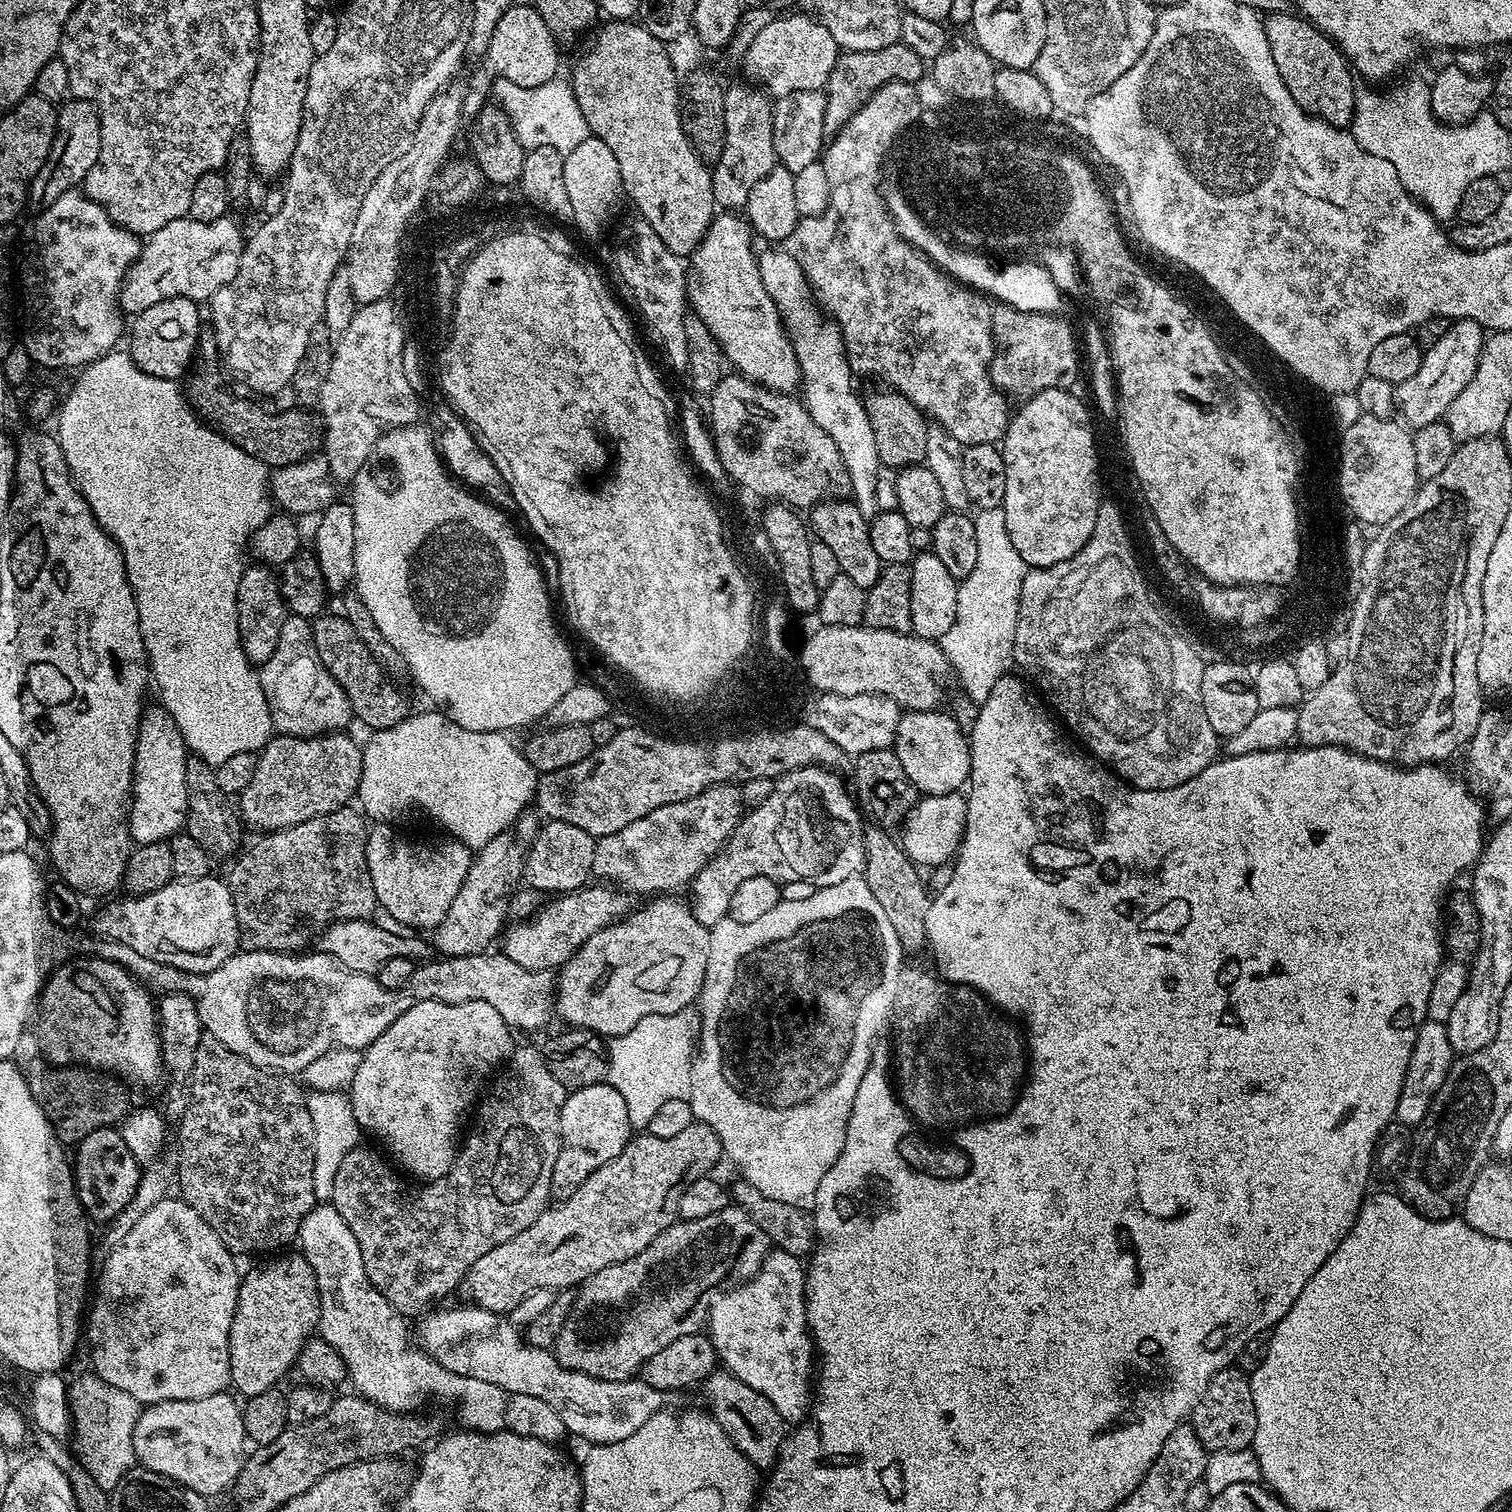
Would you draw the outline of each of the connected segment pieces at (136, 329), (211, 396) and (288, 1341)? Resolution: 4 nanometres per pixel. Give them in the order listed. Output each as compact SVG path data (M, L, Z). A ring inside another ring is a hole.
M179 296L158 302L139 313L132 324L132 337L126 351L141 370L163 380L179 381L196 352L196 339L200 336L200 312L197 301Z
M204 376L194 377L188 388L186 384L186 395L188 403L198 413L201 421L207 422L231 444L237 444L243 452L256 457L265 465L279 466L305 460L321 447L321 421L315 415L312 417L308 413L311 411L303 407L295 406L296 408L288 408L285 412L272 413L263 412L252 404L244 404L240 408L238 397L231 396L228 392L212 392L212 384Z
M293 1252L288 1258L280 1260L266 1268L260 1270L254 1270L241 1279L238 1288L238 1300L237 1307L235 1308L235 1314L233 1316L233 1322L231 1323L230 1330L230 1358L231 1358L231 1378L233 1389L237 1389L242 1393L243 1397L257 1396L260 1393L271 1391L276 1385L274 1385L286 1372L286 1370L299 1359L300 1351L303 1348L306 1337L311 1335L310 1330L315 1329L317 1322L319 1321L319 1300L318 1300L318 1288L315 1282L315 1276L313 1274L310 1264L299 1252Z

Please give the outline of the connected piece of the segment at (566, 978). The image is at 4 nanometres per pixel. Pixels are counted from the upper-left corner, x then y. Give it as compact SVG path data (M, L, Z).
M666 898L649 899L652 900L649 904L630 913L625 920L617 919L598 929L565 961L554 984L554 1012L568 1023L565 1025L576 1030L591 1030L601 1038L621 1036L642 1018L685 1011L691 1005L688 1003L699 997L707 974L708 956L712 952L709 929L698 920L688 904L662 899Z

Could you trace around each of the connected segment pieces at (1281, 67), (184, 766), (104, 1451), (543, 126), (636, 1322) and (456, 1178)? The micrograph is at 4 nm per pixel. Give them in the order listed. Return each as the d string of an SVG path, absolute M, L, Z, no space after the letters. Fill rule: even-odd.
M1291 11L1269 12L1263 17L1264 40L1280 81L1290 90L1294 102L1310 116L1317 116L1335 128L1347 129L1353 116L1354 89L1348 85L1346 57L1319 28Z
M145 707L136 732L135 760L132 768L130 811L126 827L136 842L167 841L185 827L188 815L188 760L183 734L163 707Z
M88 1374L78 1379L68 1390L69 1410L72 1413L72 1437L76 1440L76 1450L82 1458L81 1467L98 1486L109 1492L115 1491L115 1487L121 1482L122 1476L127 1472L131 1464L135 1463L133 1454L132 1436L133 1428L141 1414L141 1404L116 1387L111 1387L95 1374Z
M503 78L495 81L496 96L500 99L497 100L499 107L504 109L508 120L512 123L512 129L516 132L516 137L525 149L551 146L567 153L590 136L588 123L574 98L571 83L564 81L563 84L560 80L560 78L548 80L544 85L533 88L516 85Z
M727 1207L718 1215L711 1215L708 1218L675 1221L640 1254L616 1265L610 1265L590 1276L579 1289L580 1312L582 1308L584 1316L571 1315L568 1321L561 1325L556 1335L554 1353L561 1367L601 1380L621 1380L631 1377L635 1373L633 1371L644 1360L655 1359L668 1341L675 1337L676 1332L672 1330L670 1324L680 1323L695 1306L702 1292L723 1278L732 1258L743 1251L746 1239L765 1240L765 1236L744 1210L740 1216L728 1216ZM728 1220L744 1220L744 1224L752 1228L752 1236L748 1236L748 1232L744 1232L744 1236L736 1236L736 1232L728 1228ZM668 1240L680 1240L680 1248L676 1248L676 1252L668 1252L668 1248L664 1248Z
M513 1047L503 1068L504 1073L492 1084L492 1093L484 1101L482 1101L483 1099L479 1101L481 1104L480 1109L476 1112L476 1121L473 1122L472 1129L469 1130L468 1137L464 1140L464 1145L461 1148L459 1145L447 1172L437 1176L435 1180L429 1180L422 1184L423 1187L416 1188L412 1184L403 1184L396 1177L395 1170L384 1161L383 1154L375 1152L372 1148L364 1148L365 1146L358 1146L354 1150L350 1150L350 1154L346 1154L346 1159L342 1161L342 1166L338 1166L330 1203L349 1224L350 1230L354 1232L354 1236L358 1240L358 1247L362 1252L362 1263L365 1266L366 1277L374 1287L396 1288L396 1284L408 1284L408 1280L412 1280L412 1276L416 1276L416 1272L420 1272L420 1268L440 1268L440 1264L448 1264L448 1260L474 1262L472 1256L475 1256L476 1259L482 1258L482 1254L490 1254L490 1250L494 1250L494 1246L502 1246L502 1242L510 1242L510 1238L522 1234L522 1230L526 1230L541 1219L542 1213L549 1207L549 1205L547 1206L548 1196L553 1195L552 1171L554 1170L554 1162L560 1153L560 1115L562 1114L566 1089L552 1073L545 1053L539 1052L536 1048Z

